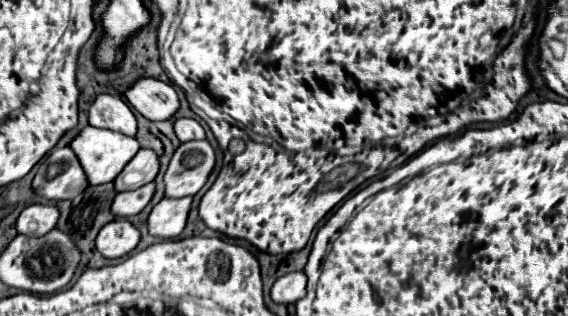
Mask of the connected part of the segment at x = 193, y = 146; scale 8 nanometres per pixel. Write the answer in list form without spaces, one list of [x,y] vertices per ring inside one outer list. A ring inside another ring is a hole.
[[[206,139],[182,143],[164,173],[166,197],[196,195],[212,173],[214,159],[214,149]]]

